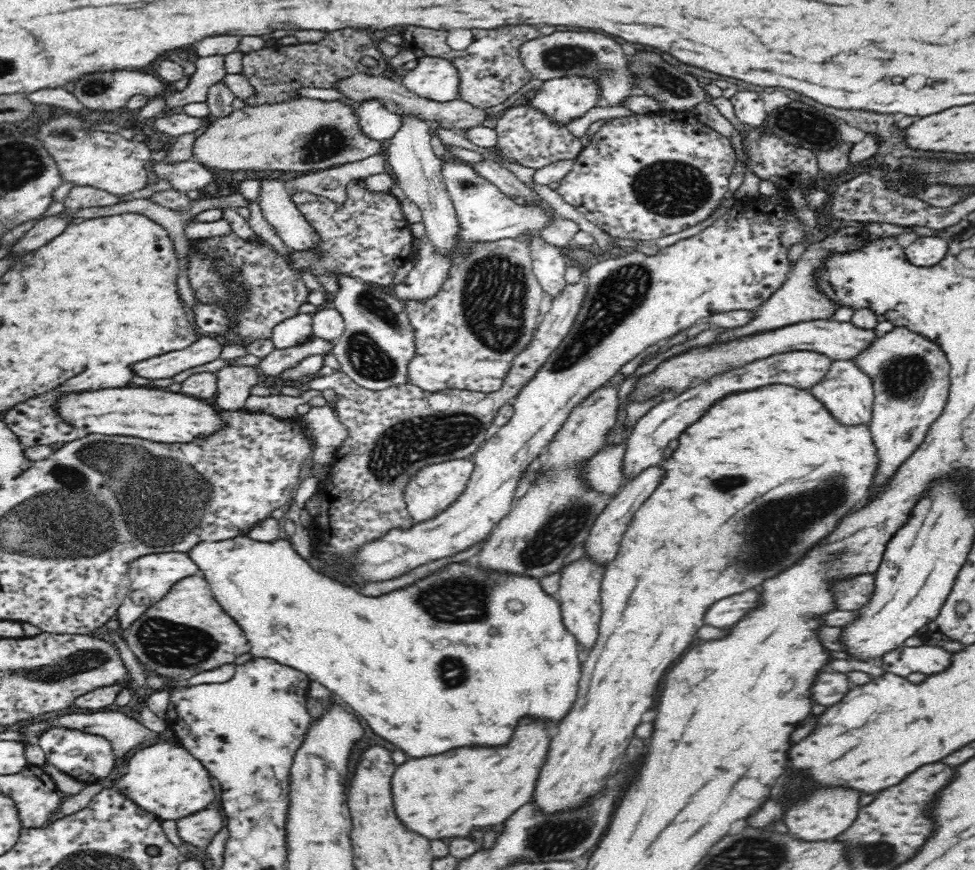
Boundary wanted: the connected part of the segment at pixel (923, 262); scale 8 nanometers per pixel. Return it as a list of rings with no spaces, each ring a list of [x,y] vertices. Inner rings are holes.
[[[926,236],[912,242],[905,250],[907,260],[920,267],[935,266],[941,262],[950,250],[949,240],[944,238]]]

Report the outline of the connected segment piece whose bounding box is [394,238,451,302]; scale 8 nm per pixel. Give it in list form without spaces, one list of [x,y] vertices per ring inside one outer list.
[[[425,238],[415,240],[414,250],[420,255],[420,262],[403,281],[394,286],[394,298],[398,301],[426,301],[434,297],[442,282],[448,278],[451,265],[447,258],[439,256],[433,245]]]

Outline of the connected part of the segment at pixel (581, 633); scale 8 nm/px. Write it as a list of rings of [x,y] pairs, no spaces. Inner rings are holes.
[[[587,554],[578,558],[576,562],[566,562],[566,566],[562,566],[559,570],[560,586],[555,599],[560,603],[563,623],[587,651],[595,645],[599,635],[599,620],[602,612],[601,582],[604,571],[605,565],[597,564]]]

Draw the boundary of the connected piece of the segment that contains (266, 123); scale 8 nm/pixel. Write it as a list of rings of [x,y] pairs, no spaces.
[[[300,97],[279,103],[245,105],[228,116],[217,118],[194,140],[192,159],[208,168],[224,170],[282,170],[286,172],[310,172],[364,160],[382,152],[381,141],[372,140],[358,127],[356,110],[336,101],[321,101]]]

